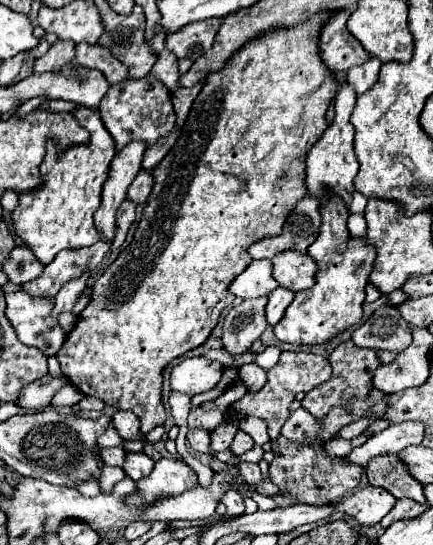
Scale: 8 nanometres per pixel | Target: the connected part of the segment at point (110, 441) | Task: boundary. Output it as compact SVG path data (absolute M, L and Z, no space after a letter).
M109 421L109 427L107 427L103 439L99 439L99 447L123 447L123 445L125 445L125 439L119 437L119 433L113 427L113 421Z

